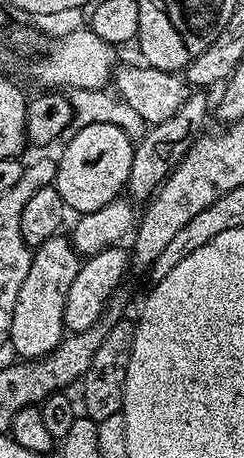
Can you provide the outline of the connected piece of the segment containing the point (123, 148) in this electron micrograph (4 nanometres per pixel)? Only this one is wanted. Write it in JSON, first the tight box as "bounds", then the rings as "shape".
{"bounds":[55,123,135,215],"shape":[[[91,123],[90,126],[78,128],[73,134],[61,157],[56,158],[55,184],[59,195],[63,195],[66,210],[73,212],[74,209],[74,214],[80,215],[99,211],[122,196],[131,175],[135,141],[119,126],[112,126],[111,123]]]}

